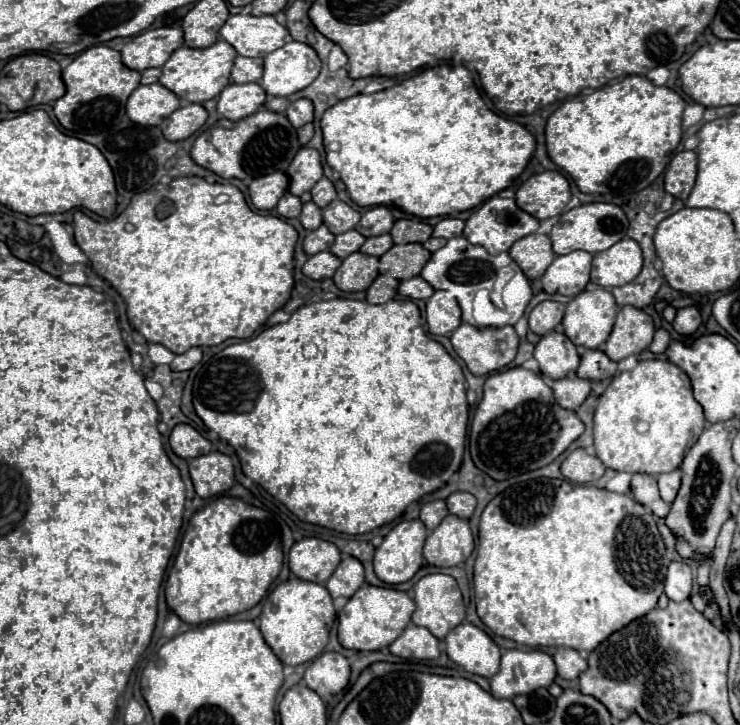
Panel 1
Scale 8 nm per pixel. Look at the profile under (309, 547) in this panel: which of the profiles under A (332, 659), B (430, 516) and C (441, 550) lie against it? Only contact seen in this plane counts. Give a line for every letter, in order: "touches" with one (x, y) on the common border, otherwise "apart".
A: apart
B: apart
C: apart

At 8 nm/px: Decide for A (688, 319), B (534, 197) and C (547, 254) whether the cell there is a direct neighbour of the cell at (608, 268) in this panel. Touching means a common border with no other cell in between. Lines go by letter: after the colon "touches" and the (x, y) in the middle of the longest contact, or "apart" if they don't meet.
A: apart
B: apart
C: apart

